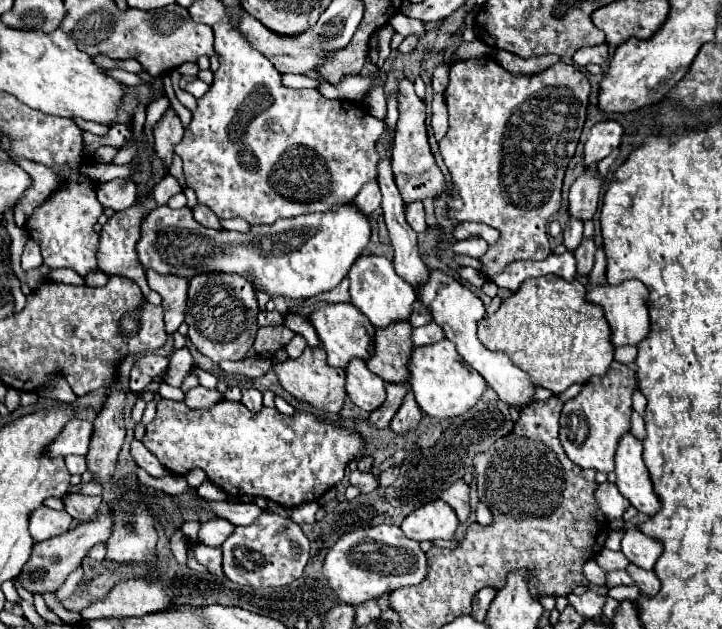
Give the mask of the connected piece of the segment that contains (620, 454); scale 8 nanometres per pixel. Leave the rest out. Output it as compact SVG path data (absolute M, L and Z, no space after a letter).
M627 432L615 454L615 474L617 474L617 488L619 492L643 514L653 516L659 510L659 498L653 492L653 484L643 464L643 446L641 440Z

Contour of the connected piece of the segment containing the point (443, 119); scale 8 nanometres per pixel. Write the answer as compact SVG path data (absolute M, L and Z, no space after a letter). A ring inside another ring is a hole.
M433 94L431 128L433 128L437 140L443 140L443 136L447 134L447 106L445 106L445 100L443 100L443 94Z

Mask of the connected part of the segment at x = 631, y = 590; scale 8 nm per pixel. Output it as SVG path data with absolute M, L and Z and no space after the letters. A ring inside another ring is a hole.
M619 585L609 587L607 594L618 602L621 602L621 600L631 600L631 602L635 602L637 596L639 596L639 590L637 590L637 586L635 585Z

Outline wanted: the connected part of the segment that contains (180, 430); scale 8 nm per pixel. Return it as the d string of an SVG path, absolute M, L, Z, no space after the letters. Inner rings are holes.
M165 398L157 402L157 416L147 426L143 444L165 468L179 476L185 476L193 468L201 468L215 486L225 490L227 496L263 496L283 508L297 508L319 500L327 490L343 480L347 464L353 458L361 458L367 446L359 432L321 420L311 412L295 412L293 416L287 416L273 406L253 414L249 408L241 406L241 402L231 400L221 400L209 410L191 410L183 402Z

